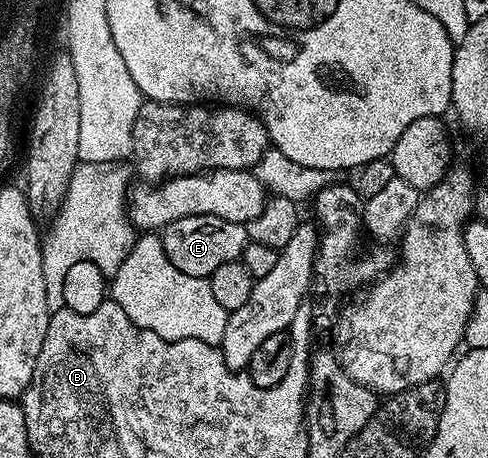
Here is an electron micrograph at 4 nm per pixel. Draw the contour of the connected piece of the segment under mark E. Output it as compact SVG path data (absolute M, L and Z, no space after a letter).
M187 216L165 225L161 230L165 245L165 257L173 261L173 266L189 277L201 277L210 280L211 274L220 265L229 265L229 261L240 261L243 250L249 242L247 228L242 223L222 220L217 216Z

